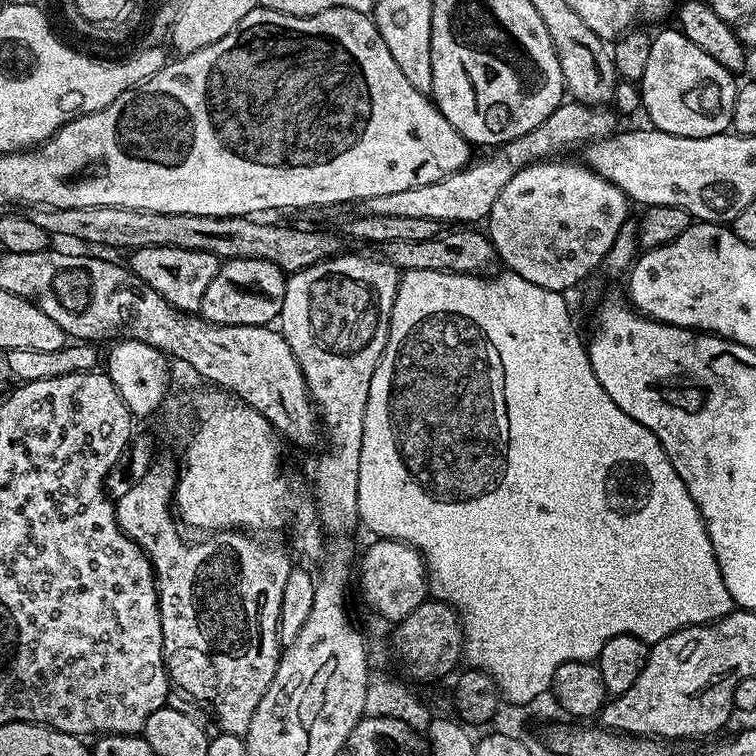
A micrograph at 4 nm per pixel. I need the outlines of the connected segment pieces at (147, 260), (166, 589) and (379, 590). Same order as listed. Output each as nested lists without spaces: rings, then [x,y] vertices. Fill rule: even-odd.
[[[150,246],[138,248],[131,253],[130,271],[134,273],[150,290],[154,290],[166,298],[179,312],[196,314],[200,311],[202,294],[206,294],[206,286],[214,282],[214,274],[218,274],[221,257],[198,250],[182,250],[174,246]]]
[[[153,463],[146,475],[134,486],[128,494],[125,494],[115,501],[116,521],[118,526],[142,551],[148,555],[148,561],[156,575],[156,593],[160,603],[160,621],[162,622],[162,642],[164,643],[164,663],[168,665],[168,674],[171,683],[180,689],[192,700],[199,702],[220,724],[221,732],[229,732],[235,736],[244,736],[247,733],[250,722],[254,718],[254,710],[258,710],[258,702],[266,694],[270,682],[274,682],[274,674],[280,665],[282,645],[280,642],[280,611],[282,610],[282,589],[286,587],[286,578],[290,578],[290,570],[294,567],[294,560],[291,560],[280,548],[272,544],[263,544],[263,539],[249,534],[244,530],[229,530],[217,532],[204,538],[201,544],[187,544],[180,537],[176,529],[177,517],[174,515],[174,493],[178,479],[177,469],[171,468],[168,464]]]
[[[376,538],[373,541],[359,557],[358,584],[364,587],[365,598],[376,607],[382,619],[399,622],[410,618],[410,614],[414,614],[414,610],[418,610],[418,606],[422,606],[422,602],[430,596],[424,555],[401,540]]]

